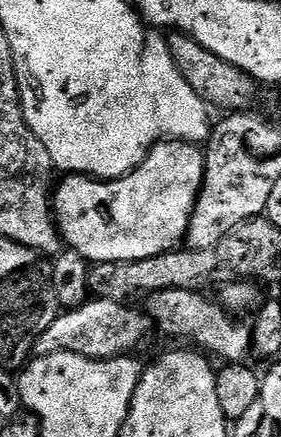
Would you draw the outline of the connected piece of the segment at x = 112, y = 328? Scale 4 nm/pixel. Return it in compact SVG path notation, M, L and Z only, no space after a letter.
M89 298L87 302L72 310L61 310L56 316L54 325L42 333L36 342L37 356L53 355L54 353L74 353L87 359L118 359L128 357L132 351L151 331L154 324L143 310L127 302L119 303L109 299Z

